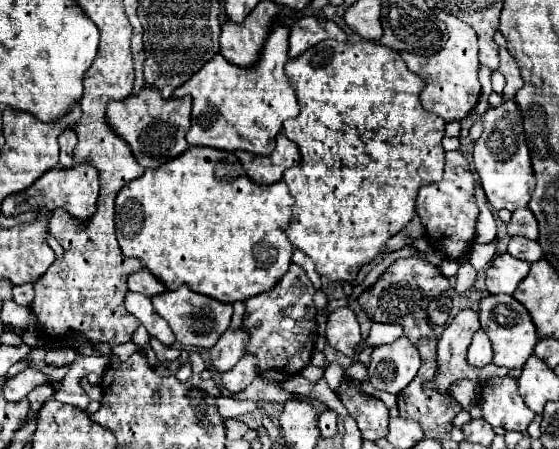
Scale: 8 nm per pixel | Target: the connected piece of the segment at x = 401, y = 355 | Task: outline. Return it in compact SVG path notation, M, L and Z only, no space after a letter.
M403 335L391 345L375 347L369 363L369 381L375 389L399 395L417 375L421 357L417 347Z

